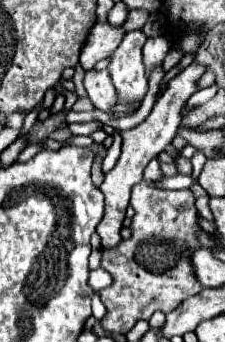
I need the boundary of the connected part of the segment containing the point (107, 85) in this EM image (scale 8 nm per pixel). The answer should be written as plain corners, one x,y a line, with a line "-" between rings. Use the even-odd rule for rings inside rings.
94,69
86,71
84,75
84,87
88,91
88,97
92,101
92,105
100,111
106,113
120,113
120,115
130,115
132,111
138,109
138,105
126,107
122,105
122,101
118,101
118,93
112,85
112,79
108,73
98,73

